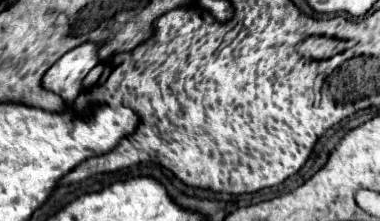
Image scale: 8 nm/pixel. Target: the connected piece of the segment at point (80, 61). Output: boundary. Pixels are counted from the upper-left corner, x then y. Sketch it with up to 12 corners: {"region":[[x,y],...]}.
{"region":[[99,45],[76,46],[46,70],[40,84],[70,106],[99,63]]}

